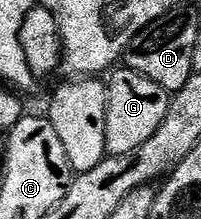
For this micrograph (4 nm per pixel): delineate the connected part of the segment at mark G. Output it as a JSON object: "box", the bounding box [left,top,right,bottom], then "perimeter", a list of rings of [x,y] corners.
{"box":[104,69,172,155],"perimeter":[[[129,69],[121,70],[115,70],[109,76],[111,79],[108,79],[106,88],[108,105],[106,106],[104,137],[106,150],[110,155],[127,155],[140,149],[140,145],[144,145],[144,141],[148,141],[148,137],[152,137],[152,133],[160,129],[172,98],[171,92],[160,89],[156,81],[148,81],[148,77]]]}

